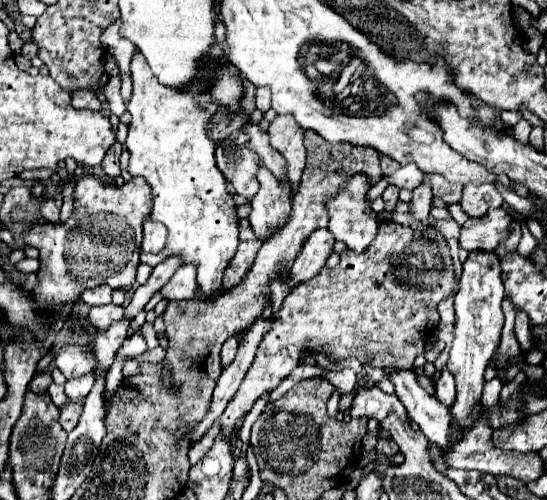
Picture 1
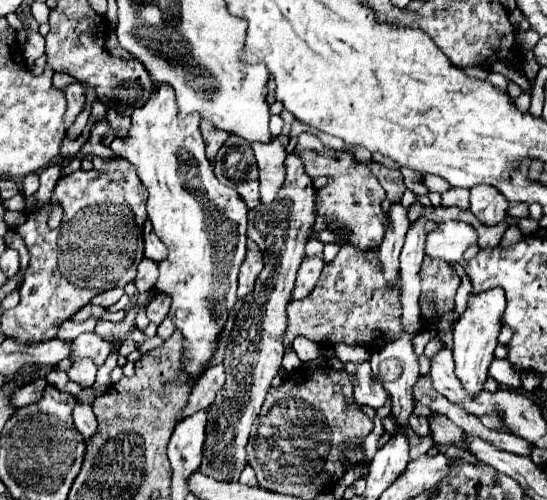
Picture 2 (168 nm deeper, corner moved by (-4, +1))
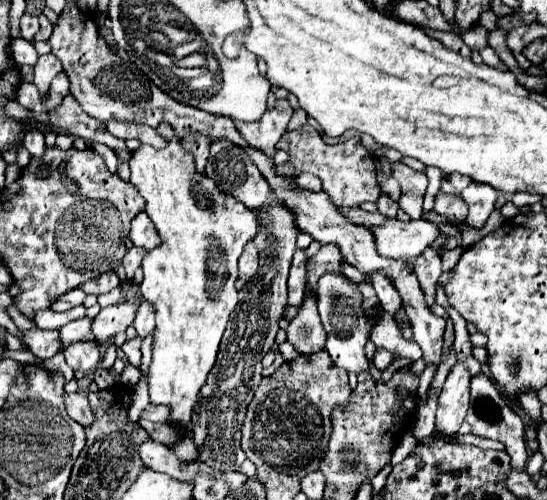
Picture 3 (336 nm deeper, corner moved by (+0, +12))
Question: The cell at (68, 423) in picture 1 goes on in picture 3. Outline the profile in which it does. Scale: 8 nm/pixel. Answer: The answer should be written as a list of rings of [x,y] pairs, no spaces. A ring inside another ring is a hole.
[[[84,392],[66,394],[66,396],[64,396],[64,402],[66,402],[68,416],[70,416],[72,420],[76,420],[78,424],[90,426],[90,424],[94,422],[94,412],[92,412],[90,402],[88,402],[88,396],[86,396]]]

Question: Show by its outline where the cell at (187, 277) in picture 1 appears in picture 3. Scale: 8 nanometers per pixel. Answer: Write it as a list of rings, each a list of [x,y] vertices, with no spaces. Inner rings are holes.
[[[142,298],[140,306],[138,306],[138,312],[136,312],[136,320],[134,320],[134,326],[136,326],[136,332],[138,336],[146,336],[154,330],[154,318],[156,318],[156,312],[154,312],[154,306]]]

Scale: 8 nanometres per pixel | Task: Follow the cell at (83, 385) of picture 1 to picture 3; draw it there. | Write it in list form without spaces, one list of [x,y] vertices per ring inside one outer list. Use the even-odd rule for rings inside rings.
[[[80,342],[80,344],[70,344],[64,348],[64,356],[70,368],[80,370],[84,374],[94,372],[98,362],[100,362],[100,350],[92,342]]]

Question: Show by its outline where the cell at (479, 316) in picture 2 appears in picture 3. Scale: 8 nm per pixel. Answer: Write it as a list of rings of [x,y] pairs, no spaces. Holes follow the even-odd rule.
[[[456,362],[456,366],[450,370],[444,390],[438,398],[436,410],[436,430],[434,434],[452,436],[458,432],[460,424],[464,422],[466,410],[470,408],[470,378],[464,362]]]

